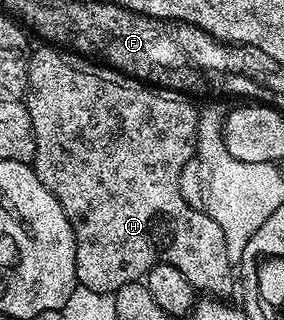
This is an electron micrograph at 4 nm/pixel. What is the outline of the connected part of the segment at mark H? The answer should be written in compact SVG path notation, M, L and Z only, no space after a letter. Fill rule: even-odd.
M39 46L30 53L27 61L27 91L25 103L29 110L29 118L33 122L33 134L35 135L35 159L33 167L37 178L41 178L41 186L61 202L61 210L69 218L69 226L73 230L75 239L75 279L80 285L89 290L114 294L118 288L126 284L142 281L147 271L153 266L168 264L176 270L181 270L185 278L200 293L211 298L227 298L230 292L237 288L237 272L233 262L229 258L229 246L225 242L225 234L221 234L221 226L213 222L213 218L206 210L200 210L189 206L185 198L181 198L179 179L185 162L196 159L195 139L199 133L200 109L194 108L188 97L178 92L168 92L166 88L157 88L145 84L134 76L126 76L124 72L118 72L115 68L104 66L94 59L80 56L74 50L64 50L58 46Z

